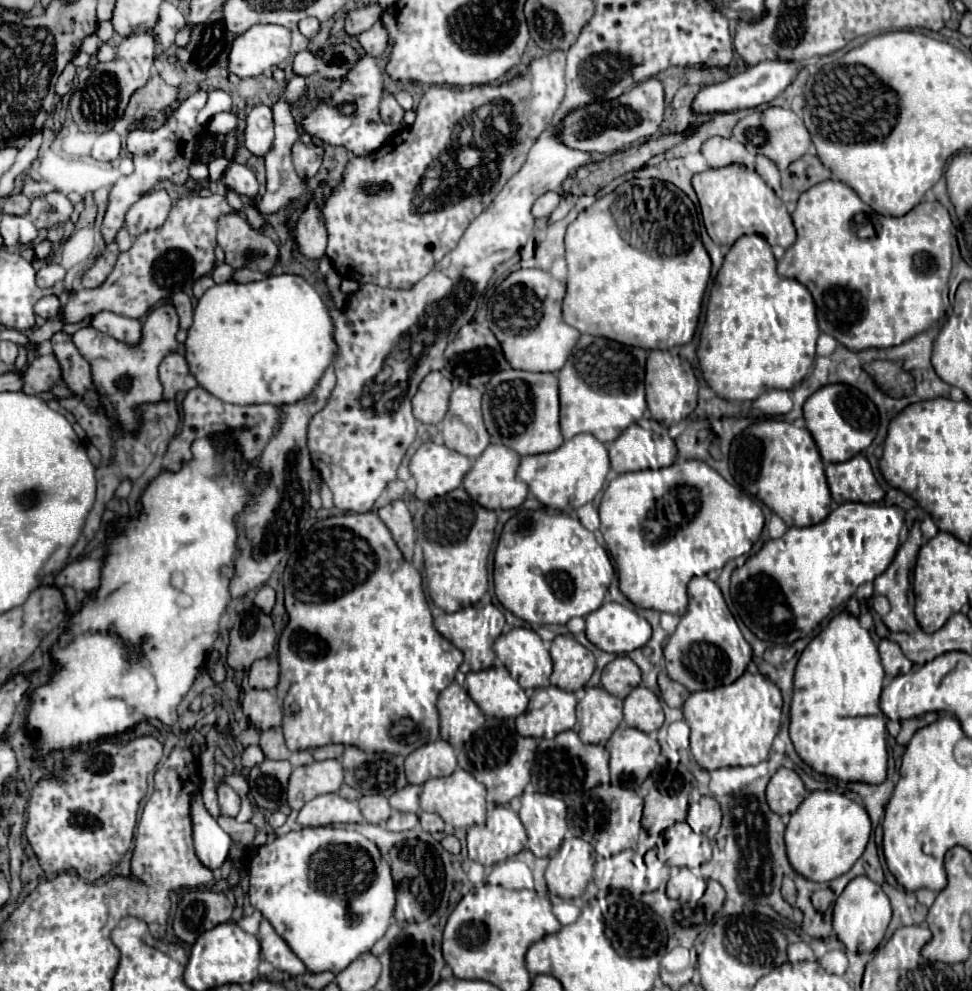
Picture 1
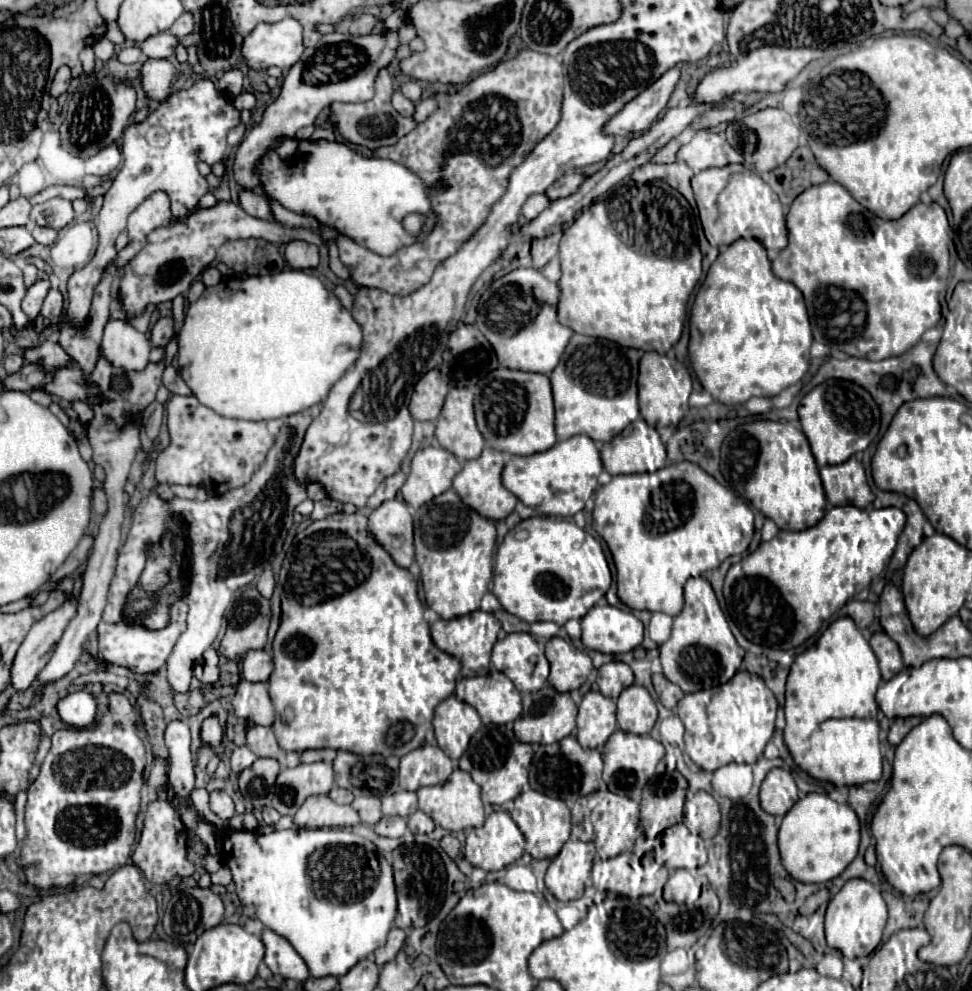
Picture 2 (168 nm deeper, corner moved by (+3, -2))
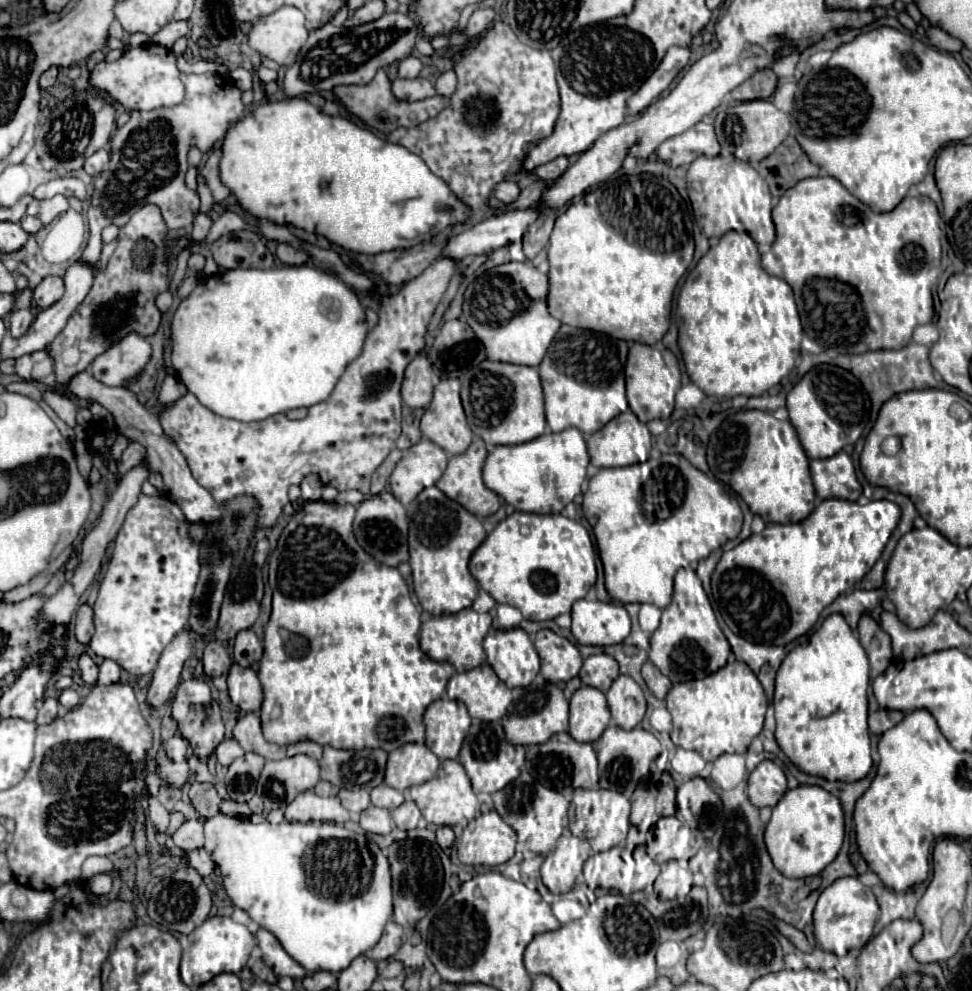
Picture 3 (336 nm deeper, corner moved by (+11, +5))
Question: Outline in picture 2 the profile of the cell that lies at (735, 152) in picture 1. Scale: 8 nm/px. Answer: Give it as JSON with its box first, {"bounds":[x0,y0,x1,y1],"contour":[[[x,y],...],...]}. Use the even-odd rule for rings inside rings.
{"bounds":[677,130,743,172],"contour":[[[711,130],[695,132],[693,140],[679,148],[677,160],[681,158],[695,172],[713,168],[713,166],[727,166],[733,162],[743,162],[741,154],[737,154],[721,134],[715,134]]]}

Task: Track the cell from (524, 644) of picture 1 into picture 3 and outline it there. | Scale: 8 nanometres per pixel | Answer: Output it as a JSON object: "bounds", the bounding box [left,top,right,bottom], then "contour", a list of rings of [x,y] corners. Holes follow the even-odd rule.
{"bounds":[483,629,539,687],"contour":[[[523,629],[495,631],[483,641],[487,663],[507,687],[527,687],[539,673],[539,655]]]}

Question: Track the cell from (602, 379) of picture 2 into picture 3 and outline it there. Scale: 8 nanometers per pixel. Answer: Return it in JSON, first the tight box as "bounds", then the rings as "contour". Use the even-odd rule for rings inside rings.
{"bounds":[539,325,629,433],"contour":[[[561,325],[545,359],[539,365],[539,375],[541,375],[541,383],[543,383],[543,395],[545,395],[545,415],[547,415],[549,429],[563,431],[567,427],[575,427],[583,433],[597,433],[599,429],[603,429],[603,425],[607,425],[607,421],[611,421],[619,413],[625,413],[629,409],[627,397],[625,397],[625,361],[627,361],[627,343],[625,341],[613,339],[603,333]]]}

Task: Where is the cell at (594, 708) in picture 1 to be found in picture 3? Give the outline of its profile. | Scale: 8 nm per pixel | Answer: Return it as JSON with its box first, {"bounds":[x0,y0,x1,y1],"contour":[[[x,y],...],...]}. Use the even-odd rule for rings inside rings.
{"bounds":[569,685,611,743],"contour":[[[581,685],[571,697],[569,733],[575,741],[593,743],[609,727],[611,715],[603,691]]]}

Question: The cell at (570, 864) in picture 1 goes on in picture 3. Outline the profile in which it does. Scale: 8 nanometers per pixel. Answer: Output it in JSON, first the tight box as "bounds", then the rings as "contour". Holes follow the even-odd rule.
{"bounds":[541,833,591,893],"contour":[[[565,833],[555,851],[551,851],[541,865],[541,879],[551,893],[567,893],[573,889],[583,863],[591,855],[587,839]]]}

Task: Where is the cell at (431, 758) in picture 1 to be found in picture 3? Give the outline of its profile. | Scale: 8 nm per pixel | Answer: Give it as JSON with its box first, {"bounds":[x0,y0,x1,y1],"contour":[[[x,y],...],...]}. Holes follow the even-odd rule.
{"bounds":[385,743,441,791],"contour":[[[407,743],[389,753],[385,783],[393,789],[405,791],[411,785],[419,785],[435,777],[441,761],[423,743]]]}

